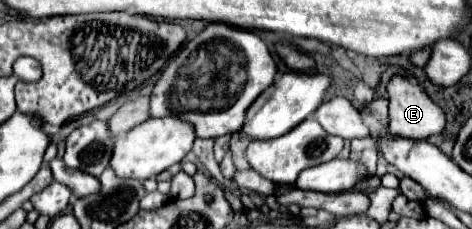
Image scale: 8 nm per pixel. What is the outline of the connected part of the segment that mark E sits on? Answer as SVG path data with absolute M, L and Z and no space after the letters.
M393 76L387 84L387 94L389 94L389 132L393 136L425 140L427 136L443 132L445 112L433 100L429 100L427 92L419 84L409 82L405 76Z

